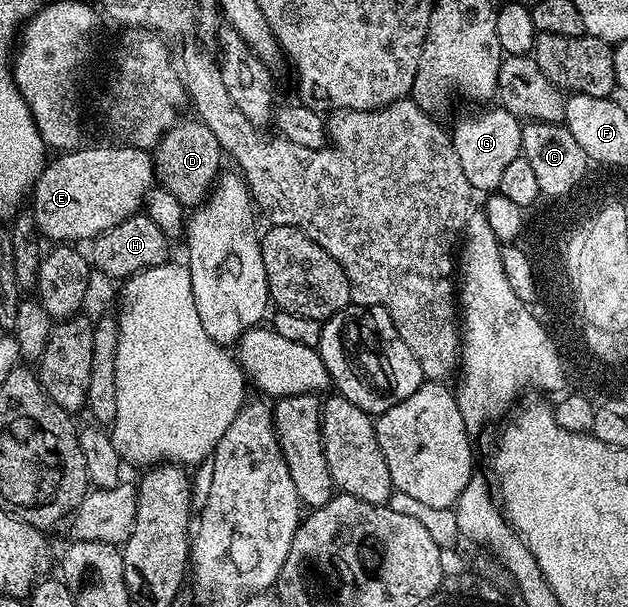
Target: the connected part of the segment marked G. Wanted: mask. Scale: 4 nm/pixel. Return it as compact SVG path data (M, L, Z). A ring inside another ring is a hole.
M494 105L494 110L485 110L474 118L465 118L451 130L455 153L459 156L460 167L467 176L474 191L497 192L503 172L511 165L511 160L522 157L521 127L522 119L507 112L504 106Z

